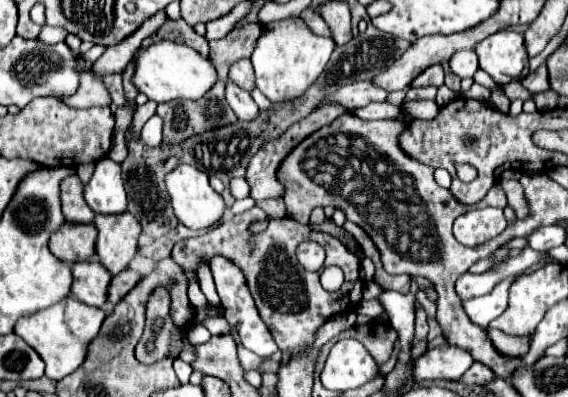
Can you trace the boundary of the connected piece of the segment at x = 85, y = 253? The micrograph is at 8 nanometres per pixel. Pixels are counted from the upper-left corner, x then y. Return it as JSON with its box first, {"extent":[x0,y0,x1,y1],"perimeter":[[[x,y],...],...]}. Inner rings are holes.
{"extent":[50,222,98,264],"perimeter":[[[66,222],[50,238],[50,250],[58,260],[68,264],[88,262],[96,254],[98,230],[94,224],[70,224]]]}

